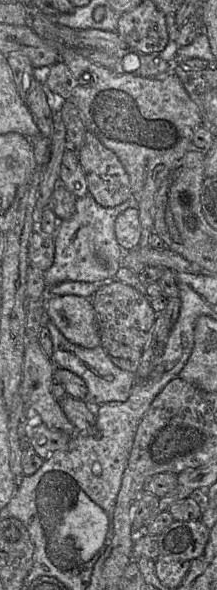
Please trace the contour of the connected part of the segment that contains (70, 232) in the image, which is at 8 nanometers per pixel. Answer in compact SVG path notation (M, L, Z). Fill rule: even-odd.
M87 194L76 201L73 216L62 220L55 238L55 255L52 266L44 272L45 282L51 287L66 281L103 284L117 279L144 295L149 302L153 298L147 293L146 285L138 278L138 274L123 266L123 258L128 251L117 241L115 223L118 216L131 207L138 208L138 202L131 198L126 202L105 208L99 205L92 195Z

